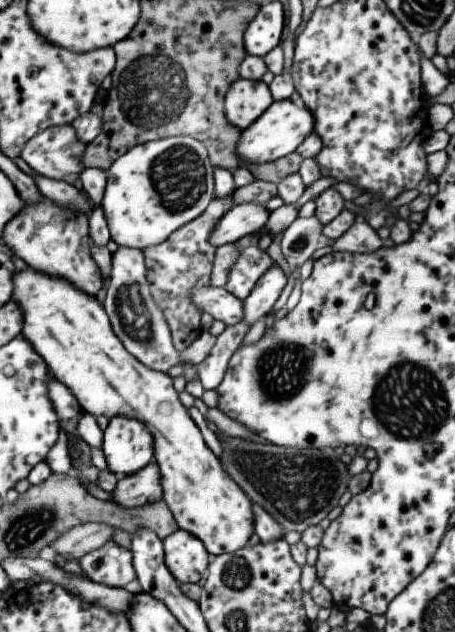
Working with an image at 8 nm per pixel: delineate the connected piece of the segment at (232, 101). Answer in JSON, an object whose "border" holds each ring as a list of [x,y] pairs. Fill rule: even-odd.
{"border":[[[239,77],[225,94],[225,117],[231,125],[244,130],[255,123],[273,102],[269,86],[263,80]]]}

